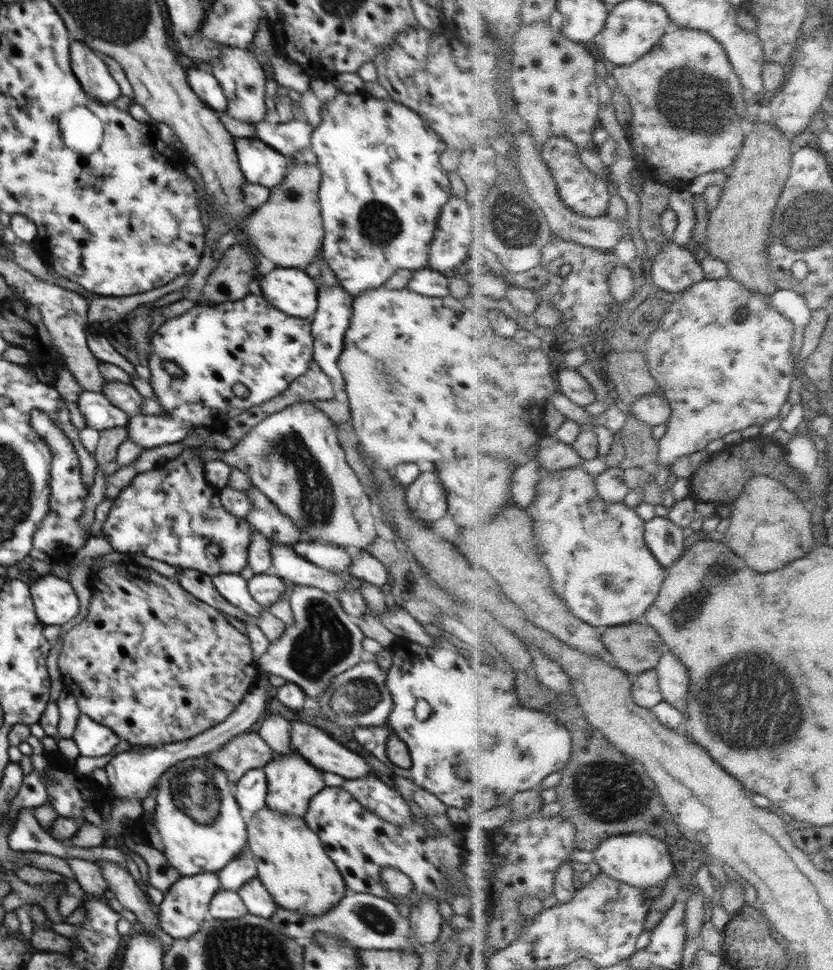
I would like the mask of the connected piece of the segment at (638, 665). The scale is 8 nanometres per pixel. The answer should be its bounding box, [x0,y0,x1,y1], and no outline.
[604,620,671,675]

